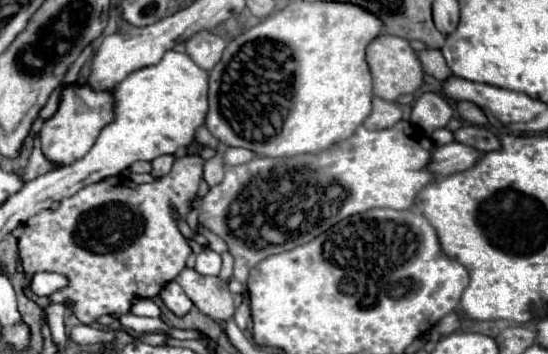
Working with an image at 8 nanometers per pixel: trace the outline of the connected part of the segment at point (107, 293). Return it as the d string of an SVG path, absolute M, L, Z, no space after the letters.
M183 155L175 159L169 175L143 185L133 183L127 175L107 177L83 187L69 199L63 199L55 211L47 209L33 215L23 225L17 239L25 275L31 277L35 271L57 271L67 275L67 291L57 291L51 295L51 301L75 301L73 313L79 321L85 321L85 325L91 325L107 313L129 313L131 299L135 297L153 299L165 283L173 281L185 269L185 261L191 255L189 241L179 231L179 219L185 221L191 211L191 201L195 199L203 179L203 163L205 161L199 155Z

